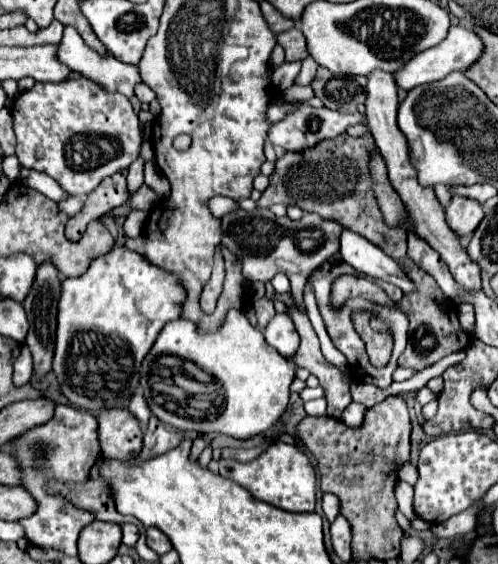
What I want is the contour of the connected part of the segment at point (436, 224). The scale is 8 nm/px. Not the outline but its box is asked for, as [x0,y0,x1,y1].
[366,71,480,291]

